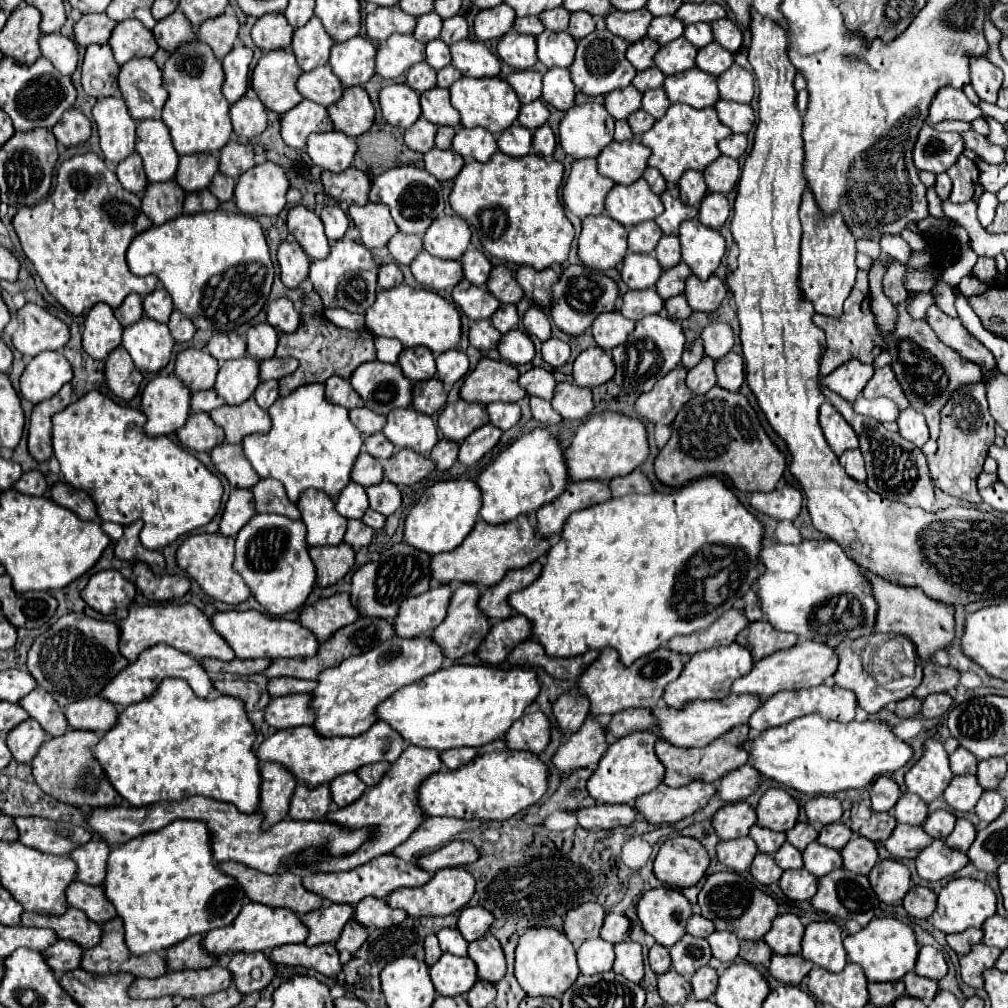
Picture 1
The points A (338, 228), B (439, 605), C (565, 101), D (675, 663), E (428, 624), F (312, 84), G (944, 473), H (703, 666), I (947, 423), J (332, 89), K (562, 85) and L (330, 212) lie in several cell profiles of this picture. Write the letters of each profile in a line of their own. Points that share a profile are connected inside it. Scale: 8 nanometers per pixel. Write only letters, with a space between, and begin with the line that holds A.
A L
B E
C K
D
F J
G I
H

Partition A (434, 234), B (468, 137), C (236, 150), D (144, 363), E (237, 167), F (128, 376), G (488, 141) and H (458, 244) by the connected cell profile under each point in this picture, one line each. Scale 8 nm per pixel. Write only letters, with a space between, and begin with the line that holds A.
A H
B G
C E
D
F

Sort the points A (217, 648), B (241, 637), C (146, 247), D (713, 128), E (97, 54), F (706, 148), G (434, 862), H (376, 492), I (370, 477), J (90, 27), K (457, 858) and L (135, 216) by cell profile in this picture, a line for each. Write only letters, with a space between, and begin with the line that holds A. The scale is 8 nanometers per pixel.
A
B
C
D F
E
G K
H
I
J
L

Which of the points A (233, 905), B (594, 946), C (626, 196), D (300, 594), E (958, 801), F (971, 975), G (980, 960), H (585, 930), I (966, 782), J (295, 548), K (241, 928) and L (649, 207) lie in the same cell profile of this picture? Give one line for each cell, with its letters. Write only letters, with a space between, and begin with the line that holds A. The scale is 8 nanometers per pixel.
A
B
C L
D J
E I
F G
H
K

